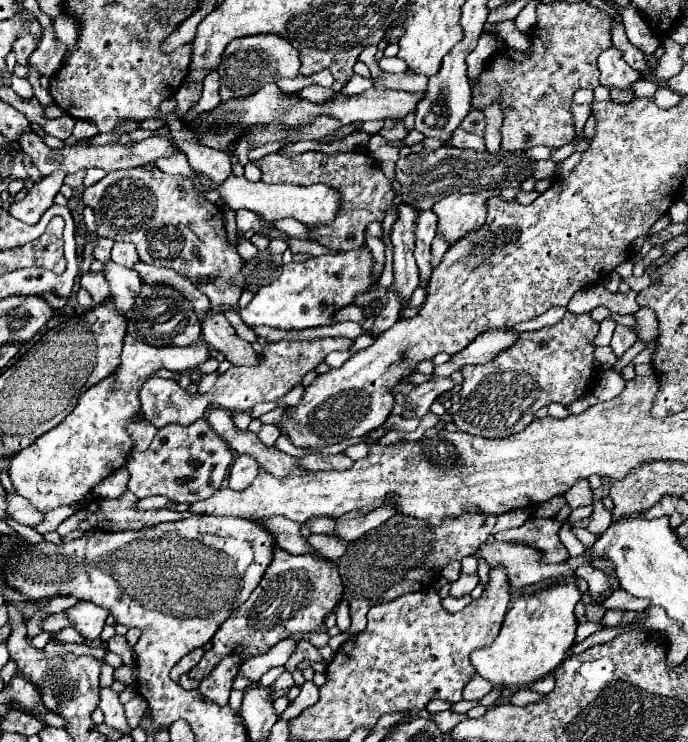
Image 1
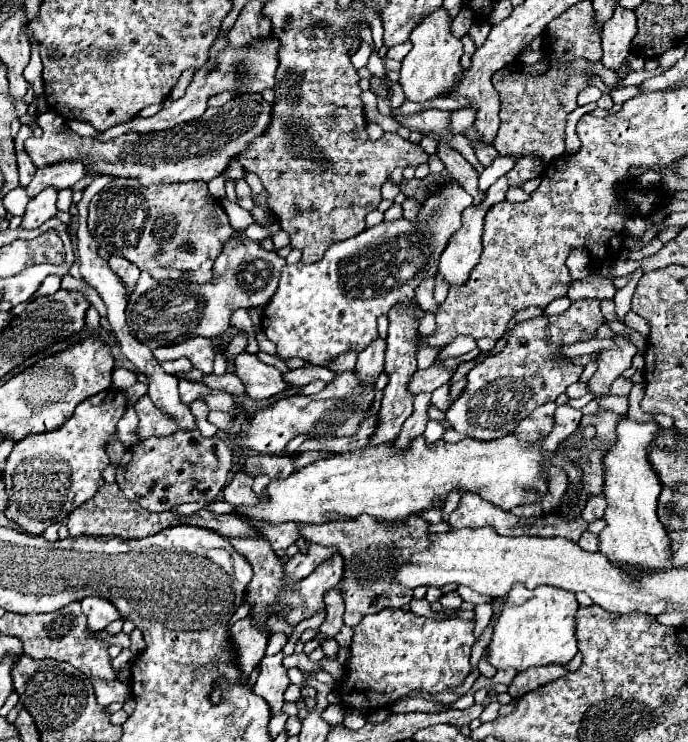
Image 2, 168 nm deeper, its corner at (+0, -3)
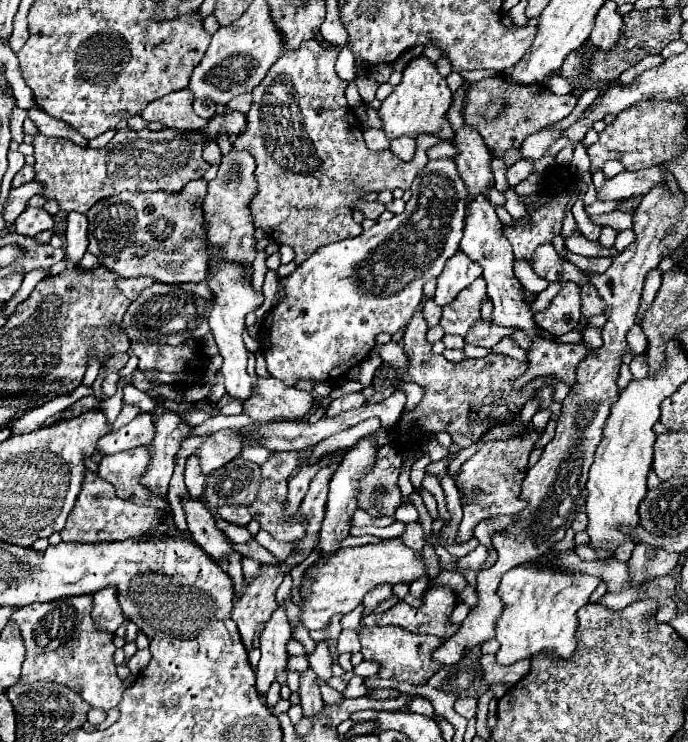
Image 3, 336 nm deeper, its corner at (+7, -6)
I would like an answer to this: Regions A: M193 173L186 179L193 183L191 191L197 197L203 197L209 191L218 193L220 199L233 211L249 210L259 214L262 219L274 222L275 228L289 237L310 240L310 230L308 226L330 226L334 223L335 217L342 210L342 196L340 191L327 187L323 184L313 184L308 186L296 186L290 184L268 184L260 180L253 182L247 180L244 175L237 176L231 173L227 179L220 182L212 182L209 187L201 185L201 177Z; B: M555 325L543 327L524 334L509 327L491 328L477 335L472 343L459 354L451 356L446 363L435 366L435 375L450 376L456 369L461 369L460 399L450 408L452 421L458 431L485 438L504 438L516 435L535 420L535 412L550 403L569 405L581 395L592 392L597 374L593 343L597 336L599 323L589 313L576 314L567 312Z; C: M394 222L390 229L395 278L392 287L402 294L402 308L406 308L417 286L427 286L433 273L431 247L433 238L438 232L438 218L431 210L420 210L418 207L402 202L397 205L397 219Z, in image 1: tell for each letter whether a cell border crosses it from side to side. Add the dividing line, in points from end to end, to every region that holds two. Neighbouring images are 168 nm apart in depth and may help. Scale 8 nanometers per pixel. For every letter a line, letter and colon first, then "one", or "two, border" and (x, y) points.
A: two, border (274, 222), (278, 218), (291, 217), (303, 222), (307, 226)
B: two, border (522, 334), (513, 345), (497, 354), (489, 362), (467, 364), (461, 369)
C: two, border (420, 210), (414, 229), (415, 246), (413, 252), (418, 269), (419, 285)

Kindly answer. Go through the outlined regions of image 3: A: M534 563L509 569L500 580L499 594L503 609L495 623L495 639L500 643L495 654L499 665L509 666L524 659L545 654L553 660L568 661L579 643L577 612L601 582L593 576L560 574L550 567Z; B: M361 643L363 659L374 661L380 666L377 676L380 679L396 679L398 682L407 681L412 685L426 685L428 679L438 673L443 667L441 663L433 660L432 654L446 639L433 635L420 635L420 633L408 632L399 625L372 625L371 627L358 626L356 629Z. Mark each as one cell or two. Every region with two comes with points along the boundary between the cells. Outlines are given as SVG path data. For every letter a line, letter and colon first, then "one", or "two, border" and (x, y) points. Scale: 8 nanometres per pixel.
A: one
B: one

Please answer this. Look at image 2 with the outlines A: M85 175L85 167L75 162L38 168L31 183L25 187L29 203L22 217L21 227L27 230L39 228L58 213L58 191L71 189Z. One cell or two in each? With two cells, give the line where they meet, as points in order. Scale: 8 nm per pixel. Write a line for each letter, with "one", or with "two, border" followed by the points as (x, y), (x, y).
A: two, border (57, 191), (50, 186), (41, 190), (30, 199)

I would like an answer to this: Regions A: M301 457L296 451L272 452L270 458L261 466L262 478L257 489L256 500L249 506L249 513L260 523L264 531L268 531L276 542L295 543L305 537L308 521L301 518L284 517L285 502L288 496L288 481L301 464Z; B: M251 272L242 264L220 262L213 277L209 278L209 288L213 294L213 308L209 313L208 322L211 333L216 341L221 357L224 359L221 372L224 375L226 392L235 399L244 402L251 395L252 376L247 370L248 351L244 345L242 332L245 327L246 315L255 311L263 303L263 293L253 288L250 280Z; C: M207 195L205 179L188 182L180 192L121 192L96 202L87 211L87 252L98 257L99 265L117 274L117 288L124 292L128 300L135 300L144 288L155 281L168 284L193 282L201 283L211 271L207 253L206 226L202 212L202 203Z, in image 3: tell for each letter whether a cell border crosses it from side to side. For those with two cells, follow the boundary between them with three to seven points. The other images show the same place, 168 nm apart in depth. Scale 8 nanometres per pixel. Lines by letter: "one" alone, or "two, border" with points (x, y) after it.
A: one
B: one
C: two, border (119, 278), (151, 276), (155, 280)

